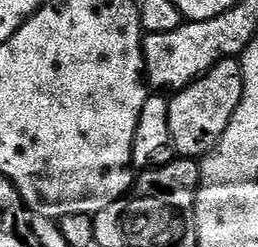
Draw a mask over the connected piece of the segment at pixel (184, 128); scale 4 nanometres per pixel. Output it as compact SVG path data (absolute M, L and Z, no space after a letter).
M237 59L221 60L212 70L169 97L168 130L172 130L175 153L182 158L201 158L220 142L242 97L242 65Z

